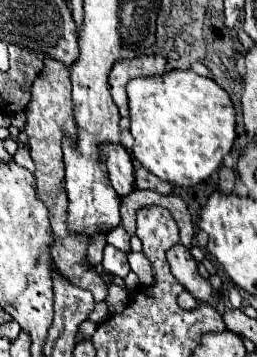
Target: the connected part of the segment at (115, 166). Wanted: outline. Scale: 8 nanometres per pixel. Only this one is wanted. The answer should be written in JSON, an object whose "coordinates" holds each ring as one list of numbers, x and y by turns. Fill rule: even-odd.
{"coordinates":[[103,142,99,146,99,158,109,172,111,186,123,198,133,192,133,170,131,170,131,154,121,144]]}

